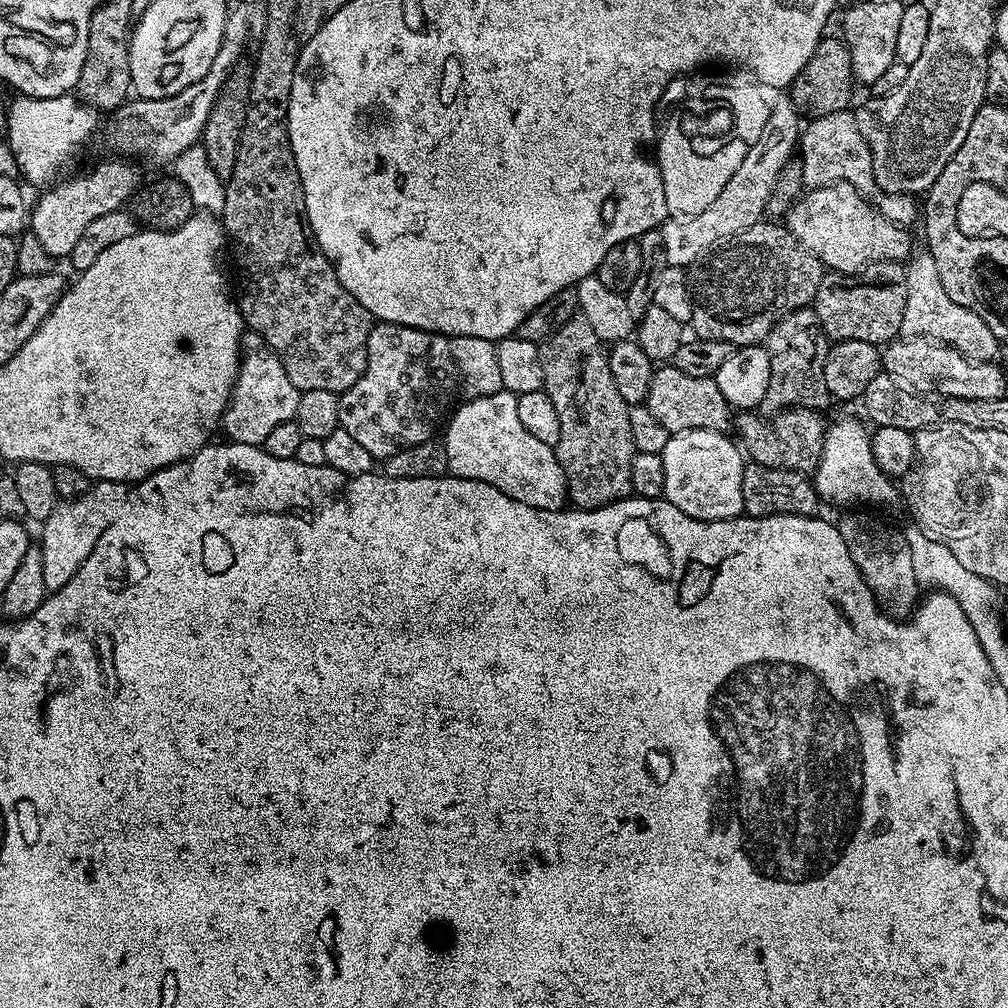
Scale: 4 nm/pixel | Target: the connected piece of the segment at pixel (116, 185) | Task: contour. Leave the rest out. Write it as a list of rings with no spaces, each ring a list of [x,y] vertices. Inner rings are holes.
[[[124,158],[112,159],[116,160],[104,160],[81,176],[72,176],[61,184],[53,183],[53,188],[42,193],[37,204],[31,205],[31,235],[42,242],[43,248],[51,256],[67,258],[74,248],[74,242],[78,242],[90,222],[102,218],[102,214],[121,211],[136,195],[138,183],[135,170],[128,165],[131,163]]]

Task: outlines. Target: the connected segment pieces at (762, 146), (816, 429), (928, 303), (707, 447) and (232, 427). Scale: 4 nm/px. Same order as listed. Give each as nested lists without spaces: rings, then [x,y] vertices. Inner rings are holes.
[[[784,94],[777,95],[772,102],[770,118],[766,118],[766,126],[762,126],[762,138],[758,138],[758,142],[754,142],[747,149],[742,164],[735,170],[726,186],[722,187],[718,198],[715,198],[714,202],[701,213],[685,215],[683,218],[669,218],[659,228],[639,236],[638,243],[644,251],[642,270],[634,286],[630,286],[630,290],[624,293],[626,306],[637,322],[653,303],[652,284],[658,282],[658,274],[662,267],[660,244],[664,247],[665,258],[668,259],[665,261],[671,267],[687,269],[697,260],[709,255],[721,242],[731,240],[750,226],[761,223],[778,170],[794,155],[794,149],[797,147],[798,129],[801,127],[799,119],[801,120],[798,109],[792,105],[791,99]]]
[[[785,408],[771,414],[744,410],[735,415],[734,430],[751,463],[812,474],[820,460],[820,446],[826,431],[825,421],[820,421],[820,416],[814,408]]]
[[[926,250],[918,252],[906,264],[908,293],[904,311],[904,328],[912,331],[909,333],[913,337],[927,338],[957,348],[963,356],[971,360],[995,361],[996,355],[1002,351],[1002,345],[998,338],[994,338],[994,330],[990,330],[990,326],[986,326],[986,322],[982,322],[982,318],[978,318],[974,310],[966,310],[966,306],[958,306],[958,302],[954,302],[954,298],[946,294],[938,278],[938,266],[934,266],[934,258]]]
[[[691,428],[685,432],[671,433],[663,452],[660,453],[662,470],[666,470],[663,499],[678,506],[678,510],[682,510],[682,514],[695,520],[732,520],[741,515],[744,512],[742,478],[746,460],[737,441],[732,438],[727,440],[728,438],[723,432],[711,432],[705,428]]]
[[[251,330],[240,337],[240,369],[236,375],[236,385],[232,388],[232,396],[224,407],[222,432],[234,444],[263,445],[266,434],[274,430],[274,426],[282,426],[282,422],[295,420],[300,391],[290,382],[290,374],[286,374],[286,366],[278,358],[273,348],[265,346],[264,339]]]

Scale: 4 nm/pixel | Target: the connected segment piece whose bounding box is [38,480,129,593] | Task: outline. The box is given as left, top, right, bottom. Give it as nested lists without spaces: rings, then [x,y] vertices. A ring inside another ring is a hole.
[[[97,480],[85,490],[81,496],[76,496],[73,500],[61,499],[55,509],[42,522],[44,528],[40,532],[40,541],[38,547],[42,554],[42,578],[49,593],[57,592],[90,558],[90,550],[106,534],[110,522],[118,518],[120,508],[124,505],[124,499],[128,497],[129,489],[123,484],[113,480]]]

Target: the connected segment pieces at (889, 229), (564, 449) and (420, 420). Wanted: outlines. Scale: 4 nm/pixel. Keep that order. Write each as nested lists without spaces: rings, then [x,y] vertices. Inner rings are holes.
[[[833,182],[805,191],[793,202],[786,215],[786,227],[792,233],[792,237],[802,246],[806,246],[806,250],[813,252],[825,269],[833,272],[855,274],[869,264],[893,262],[892,260],[907,261],[913,251],[912,240],[904,233],[907,231],[888,219],[883,211],[875,212],[856,188],[859,187],[852,182]]]
[[[577,314],[570,322],[566,322],[566,326],[559,328],[553,336],[548,337],[540,344],[540,357],[542,358],[542,374],[544,375],[543,391],[548,393],[550,402],[554,402],[554,410],[558,410],[558,423],[562,425],[562,434],[554,447],[558,462],[564,471],[564,481],[568,483],[568,500],[578,508],[601,508],[616,500],[623,500],[633,495],[630,466],[637,450],[632,445],[632,435],[630,434],[630,414],[628,413],[630,405],[624,401],[622,394],[618,394],[618,386],[614,386],[614,374],[610,374],[605,341],[600,340],[598,334],[594,334],[594,330],[590,330],[590,322],[586,322],[584,316]]]
[[[376,322],[370,330],[368,361],[362,378],[339,393],[340,427],[365,450],[370,450],[374,458],[387,458],[398,450],[433,439],[457,402],[489,396],[501,389],[502,373],[493,341],[469,336],[444,336],[440,332],[427,332],[421,328]]]

